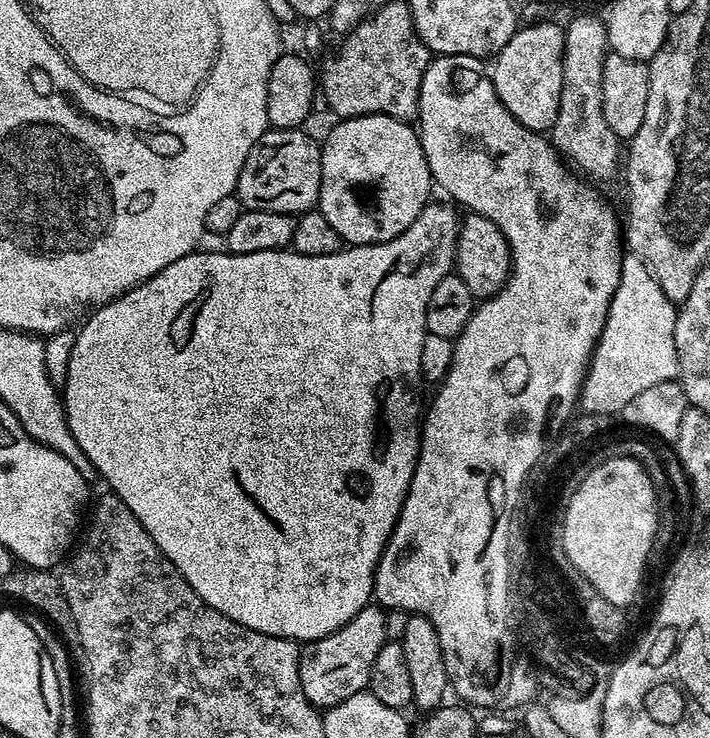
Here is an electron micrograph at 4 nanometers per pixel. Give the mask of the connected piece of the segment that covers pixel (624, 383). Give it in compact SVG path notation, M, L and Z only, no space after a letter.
M625 251L620 285L608 307L606 326L580 389L578 404L585 413L615 417L642 390L679 377L678 350L674 346L677 311L677 305L666 296L651 268L638 254Z

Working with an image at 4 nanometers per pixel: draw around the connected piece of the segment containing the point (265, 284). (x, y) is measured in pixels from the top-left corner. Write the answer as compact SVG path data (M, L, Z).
M429 202L429 203L428 203L428 205L427 205L427 206L426 206L426 207L424 207L424 209L423 209L423 210L422 210L422 214L418 214L418 218L414 218L414 222L410 222L410 226L409 226L409 227L408 227L408 228L407 228L407 229L406 229L406 230L402 230L402 234L398 234L398 238L390 238L390 242L382 242L382 243L381 243L381 244L358 244L358 245L355 245L355 246L344 246L344 247L341 247L341 249L340 249L340 251L339 251L339 252L335 252L335 253L334 253L334 254L332 254L332 255L330 255L330 256L303 256L303 255L302 255L302 254L298 254L298 253L297 253L297 252L293 252L293 251L291 251L291 250L266 250L266 251L265 251L265 252L255 252L255 253L254 253L254 254L238 254L238 253L237 253L237 252L229 252L229 251L227 251L227 250L221 250L221 252L203 252L203 250L197 250L197 251L194 251L194 252L191 252L191 253L190 253L190 254L186 254L186 255L185 255L185 256L183 256L183 257L182 257L182 258L178 258L178 262L170 262L170 266L166 266L166 267L165 267L165 268L163 268L163 269L162 269L162 270L158 270L158 274L154 274L154 275L153 275L153 276L152 276L152 277L151 277L151 278L150 278L150 279L149 279L149 280L144 280L144 281L142 281L142 283L140 283L140 284L136 284L136 285L134 285L134 286L133 286L133 288L132 288L132 289L130 289L130 291L129 291L129 292L124 292L124 293L123 293L123 294L122 294L122 295L121 295L121 296L118 296L118 297L116 297L116 299L115 299L115 300L110 300L110 301L108 301L108 303L106 303L106 304L101 304L101 305L99 305L99 307L97 307L97 308L96 308L96 309L95 309L95 311L93 311L93 312L92 312L92 313L91 313L91 315L92 315L92 314L93 314L93 316L92 316L92 317L90 317L90 318L89 318L89 320L88 320L88 321L86 321L86 322L85 322L85 324L84 324L84 325L82 325L82 326L81 326L81 328L80 328L80 333L78 333L78 334L77 334L77 336L76 336L76 341L74 341L74 342L73 342L73 344L72 344L72 353L70 353L70 354L69 354L69 356L68 356L68 373L66 373L66 374L65 374L65 376L64 376L64 388L63 388L63 384L62 384L62 399L63 399L63 401L64 401L64 413L65 413L65 414L66 414L66 418L67 418L67 419L68 419L68 425L69 425L69 426L70 426L70 434L74 434L74 442L78 442L78 446L82 446L82 454L86 454L86 458L90 458L90 462L91 462L91 463L92 463L92 465L93 465L93 466L95 466L95 468L96 468L96 475L97 475L97 477L99 477L99 479L100 479L100 480L101 480L101 481L102 481L102 480L103 480L103 479L104 479L104 480L105 480L105 482L106 482L106 483L108 483L108 484L109 484L109 486L110 486L110 487L112 487L112 488L109 488L109 489L110 489L110 492L111 492L111 495L113 495L113 496L117 496L117 497L118 497L118 498L122 498L122 502L126 502L126 506L127 506L127 507L128 507L128 509L129 509L129 510L130 510L130 514L134 514L134 518L138 518L138 522L142 522L142 526L143 526L143 527L144 527L144 529L145 529L145 530L146 530L146 534L150 534L150 538L154 538L154 542L155 542L155 543L156 543L156 545L157 545L157 546L158 546L158 550L162 550L162 554L163 554L163 555L164 555L164 556L165 556L165 557L166 557L166 558L170 558L170 562L171 562L171 563L172 563L172 564L173 564L173 565L174 565L174 566L175 566L175 568L176 568L176 569L178 569L178 570L179 570L179 571L180 571L180 573L181 573L181 574L182 574L182 578L186 578L186 582L187 582L187 583L188 583L188 584L189 584L189 586L191 586L191 587L192 587L192 588L193 588L193 590L194 590L194 591L196 591L196 592L197 592L197 594L199 594L199 595L200 595L200 596L201 596L201 598L202 598L202 599L203 599L203 600L205 600L205 602L207 602L207 603L208 603L208 604L209 604L209 605L210 605L210 607L211 607L211 608L213 608L213 609L214 609L214 610L218 610L218 611L219 611L219 612L221 612L221 613L222 613L222 614L226 614L226 618L230 618L230 619L231 619L231 620L233 620L233 621L234 621L234 622L238 622L238 623L239 623L239 624L241 624L241 625L242 625L242 626L246 626L246 627L247 627L247 628L249 628L249 629L250 629L250 630L254 630L254 631L255 631L255 632L257 632L257 633L258 633L258 634L270 634L270 635L271 635L271 636L273 636L273 637L274 637L274 638L286 638L286 639L287 639L287 640L295 640L295 641L297 641L297 642L311 642L311 641L316 641L316 640L320 640L320 639L324 639L324 638L326 638L326 637L327 637L327 636L328 636L328 635L332 635L332 634L334 634L334 633L335 633L335 632L336 632L336 631L337 631L337 630L339 630L339 628L342 628L342 627L344 627L344 626L346 626L346 624L347 624L347 623L348 623L348 622L350 622L350 621L351 621L351 619L352 619L352 618L354 618L354 616L355 616L355 615L356 615L356 614L358 614L358 613L359 613L359 612L360 612L360 611L361 611L361 610L362 610L362 609L363 609L363 608L364 608L364 607L366 607L366 606L368 606L368 605L369 605L369 604L370 604L370 601L371 601L371 600L372 600L372 599L373 599L373 596L374 596L374 593L373 593L373 590L372 590L372 587L373 587L373 586L374 586L374 578L375 578L375 577L376 577L376 567L377 567L377 566L378 566L378 562L379 562L379 561L380 561L380 555L381 555L381 554L383 554L383 553L384 553L384 548L385 548L385 546L386 546L386 545L388 545L388 540L389 540L389 539L390 539L390 538L391 538L391 537L392 537L392 531L393 531L393 530L394 530L394 526L395 526L395 525L396 525L396 523L397 523L397 522L398 522L398 518L399 518L399 517L400 517L400 511L401 511L401 510L402 510L402 506L403 506L403 505L404 505L404 499L405 499L405 498L406 498L406 494L407 494L407 493L408 493L408 491L409 491L409 490L410 490L410 482L411 482L411 481L412 481L412 479L413 479L413 478L414 478L414 470L415 470L415 469L416 469L416 463L417 463L417 462L418 462L418 458L419 458L419 457L420 457L420 433L421 433L421 431L422 431L422 404L421 404L421 408L420 408L420 384L421 384L421 385L422 385L422 377L421 377L421 372L420 372L420 367L421 367L421 366L422 366L422 346L423 346L423 338L424 338L424 336L425 336L425 331L424 331L424 327L425 327L425 326L426 326L426 306L427 306L427 305L428 305L428 303L429 303L429 302L430 302L430 294L434 294L434 286L438 286L438 282L442 282L442 278L443 278L443 277L444 277L444 276L447 276L447 275L449 275L449 273L451 273L451 272L452 272L452 271L453 271L453 268L454 268L454 265L455 265L455 263L456 263L456 242L457 242L457 239L458 239L458 237L459 237L459 235L460 235L460 226L461 226L461 223L462 223L462 220L461 220L461 217L460 217L460 216L459 216L459 215L458 215L458 216L457 216L457 217L456 217L456 212L455 212L455 210L456 210L456 211L457 211L457 209L456 209L456 208L455 208L455 207L453 207L453 205L452 205L452 204L451 204L451 203L448 203L448 204L436 204L436 202Z

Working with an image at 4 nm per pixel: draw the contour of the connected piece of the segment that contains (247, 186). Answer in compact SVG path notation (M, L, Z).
M272 128L246 154L234 193L241 209L250 212L299 214L317 207L322 182L321 145L300 128Z

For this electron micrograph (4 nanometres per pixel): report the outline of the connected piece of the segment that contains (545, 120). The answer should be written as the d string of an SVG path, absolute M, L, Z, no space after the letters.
M553 22L517 27L490 64L492 85L506 110L531 132L547 133L558 118L564 77L564 28Z

